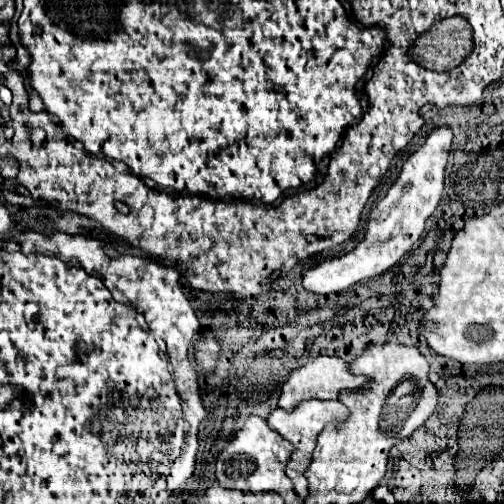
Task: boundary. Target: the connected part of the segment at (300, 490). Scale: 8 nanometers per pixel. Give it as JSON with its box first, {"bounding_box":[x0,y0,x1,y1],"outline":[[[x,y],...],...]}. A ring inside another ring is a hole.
{"bounding_box":[268,401,348,499],"outline":[[[302,401],[292,413],[284,411],[284,409],[274,409],[270,415],[268,415],[268,425],[278,431],[286,441],[292,443],[292,455],[290,455],[290,461],[286,465],[286,475],[292,479],[294,483],[294,491],[298,497],[306,499],[308,497],[308,485],[306,485],[306,477],[304,477],[304,471],[308,469],[310,465],[310,459],[312,459],[312,451],[316,447],[316,439],[320,435],[320,431],[324,429],[326,423],[330,421],[344,421],[348,417],[348,409],[340,403],[340,401]]]}

